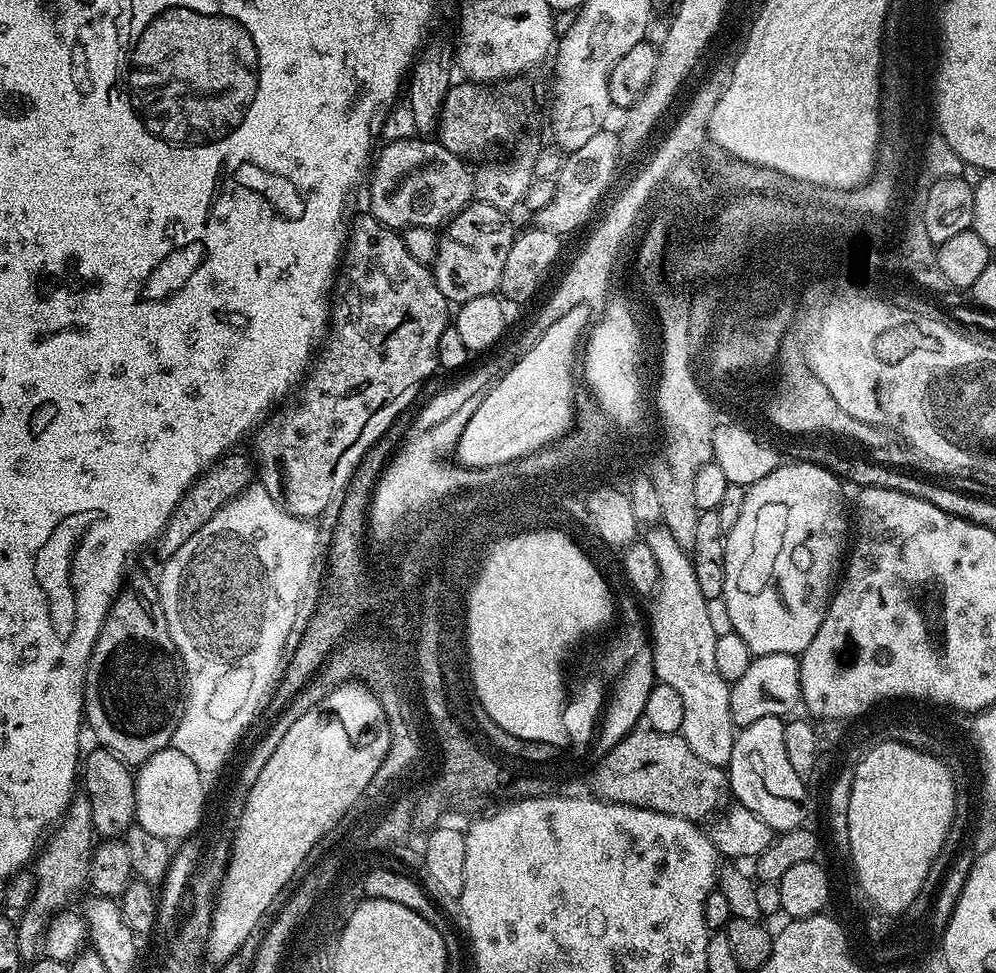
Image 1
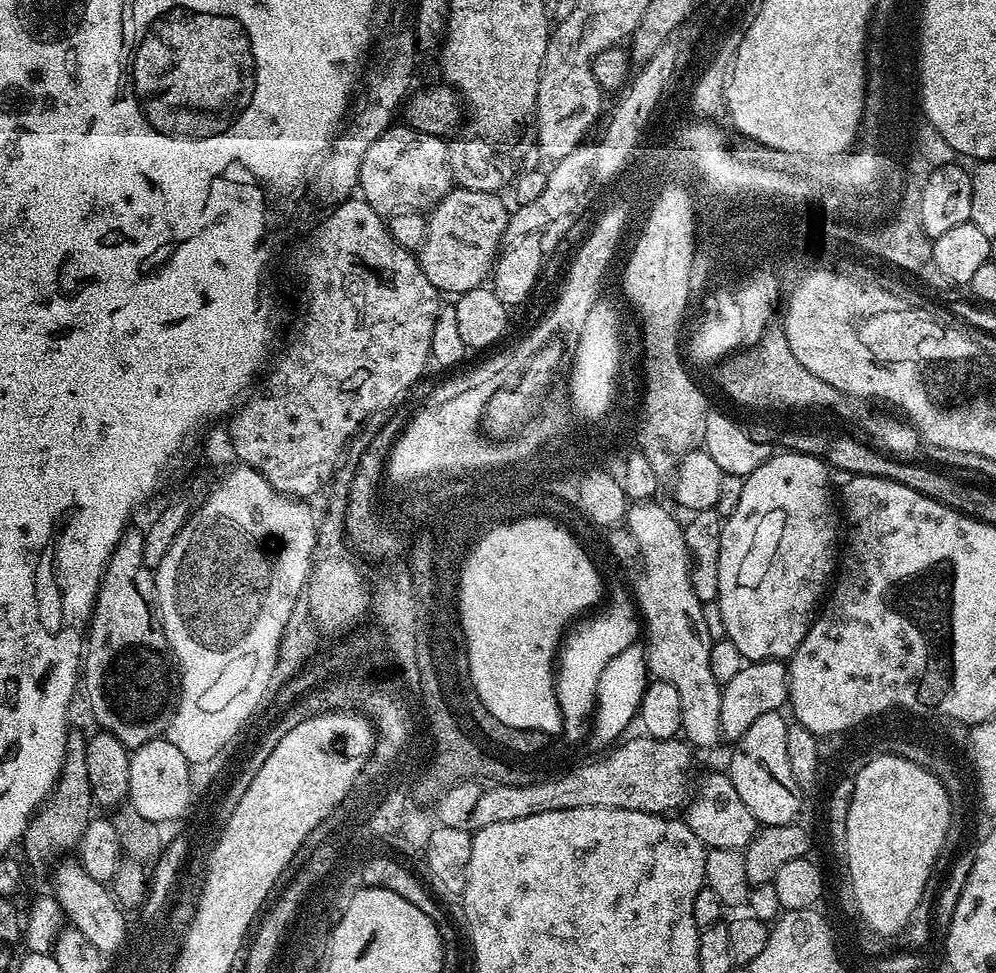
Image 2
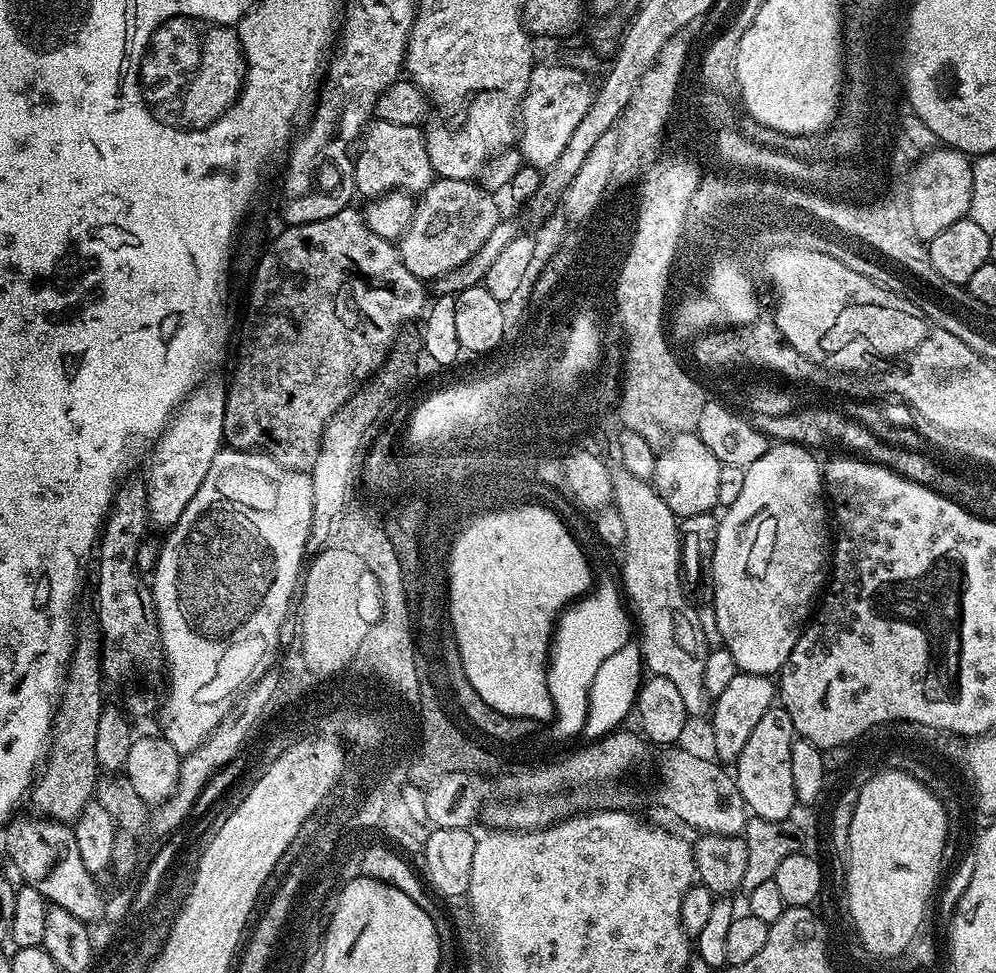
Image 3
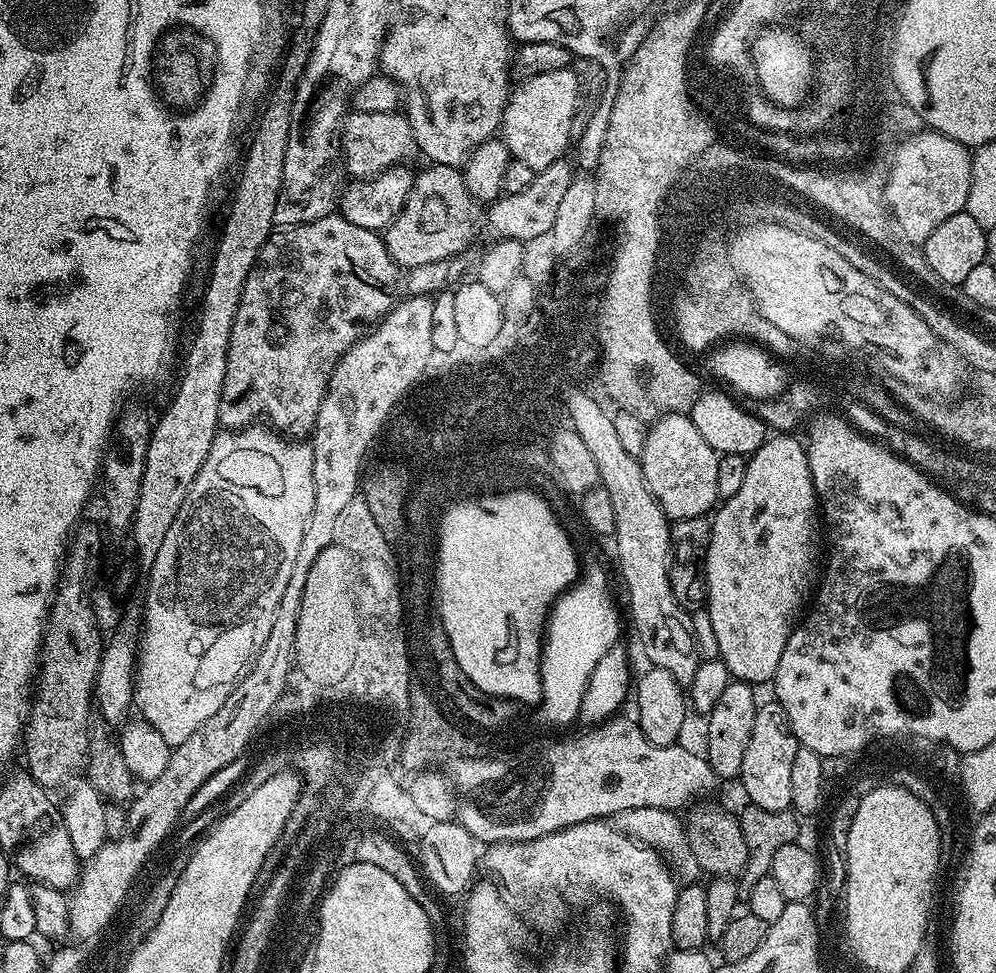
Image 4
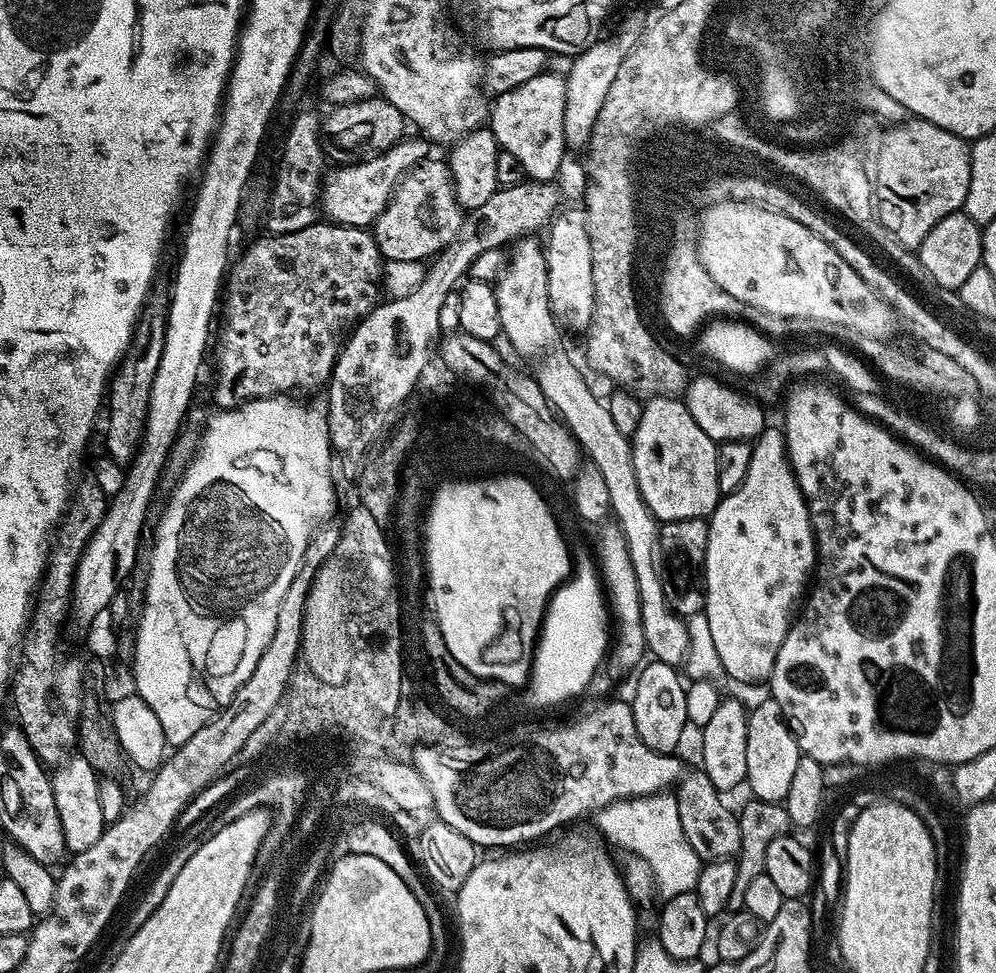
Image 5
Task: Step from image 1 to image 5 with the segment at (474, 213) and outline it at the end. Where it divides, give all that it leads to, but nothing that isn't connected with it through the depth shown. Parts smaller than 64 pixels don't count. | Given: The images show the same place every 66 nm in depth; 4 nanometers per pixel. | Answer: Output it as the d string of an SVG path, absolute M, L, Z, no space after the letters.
M429 158L414 165L400 180L370 231L385 261L424 262L454 242L454 234L458 234L463 221L464 212L455 194L449 165L443 159Z

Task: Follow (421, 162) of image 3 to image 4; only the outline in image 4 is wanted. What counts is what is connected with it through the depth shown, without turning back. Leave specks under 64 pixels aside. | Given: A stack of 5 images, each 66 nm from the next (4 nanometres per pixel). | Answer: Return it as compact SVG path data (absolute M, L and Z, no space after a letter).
M349 111L338 129L338 144L342 149L342 168L352 178L371 178L408 162L417 151L412 127L407 115L399 111L376 114Z

